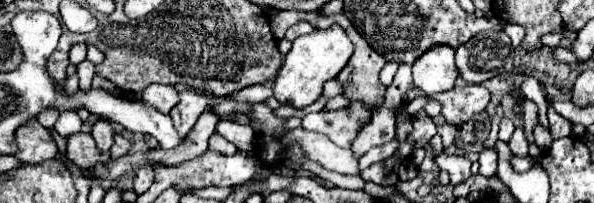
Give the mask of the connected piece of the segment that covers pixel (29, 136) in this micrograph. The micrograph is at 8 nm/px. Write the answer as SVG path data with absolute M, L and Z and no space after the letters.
M32 120L18 130L16 142L20 148L16 156L24 164L42 164L46 160L56 158L56 154L58 154L58 146L56 146L54 138L50 136L50 132L46 128L42 128L42 124L38 120Z

